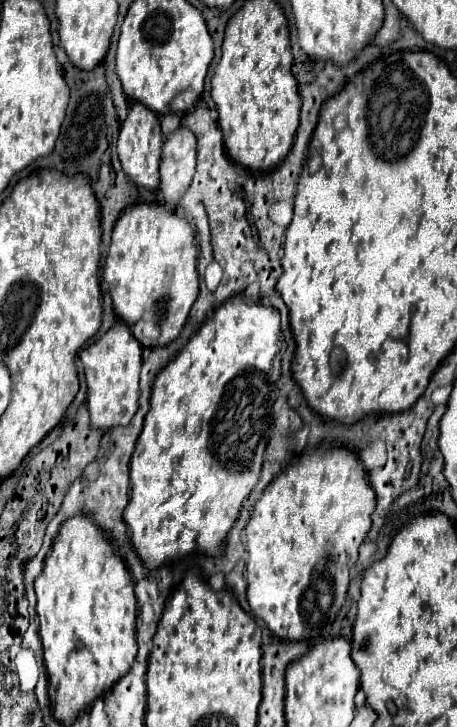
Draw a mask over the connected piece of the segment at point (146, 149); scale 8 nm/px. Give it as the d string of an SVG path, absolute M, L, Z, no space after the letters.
M133 101L129 107L129 115L123 121L119 141L117 141L117 153L119 161L123 165L123 171L131 179L133 185L145 187L145 189L157 189L159 187L159 159L161 159L161 145L163 135L159 127L159 115L145 105Z

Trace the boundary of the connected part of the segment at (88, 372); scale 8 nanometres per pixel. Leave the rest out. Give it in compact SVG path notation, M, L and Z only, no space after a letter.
M117 321L95 345L81 351L81 361L87 379L87 407L91 413L91 427L107 431L117 425L127 425L137 411L139 399L139 371L141 371L141 345L125 321Z

